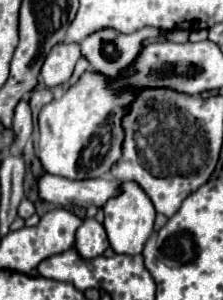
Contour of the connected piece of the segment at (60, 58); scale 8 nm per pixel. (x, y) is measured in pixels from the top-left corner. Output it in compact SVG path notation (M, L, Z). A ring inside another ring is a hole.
M77 43L55 45L53 51L47 55L43 69L41 69L41 77L43 77L45 87L53 89L53 87L65 85L71 79L79 57L81 57L81 51L79 51Z

